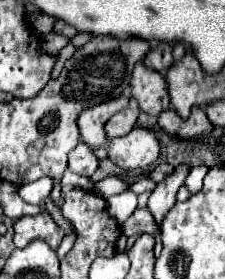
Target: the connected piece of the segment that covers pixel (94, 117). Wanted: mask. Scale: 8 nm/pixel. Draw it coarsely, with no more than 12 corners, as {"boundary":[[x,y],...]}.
{"boundary":[[120,95],[78,115],[80,139],[90,147],[106,147],[104,123],[128,107]]}

